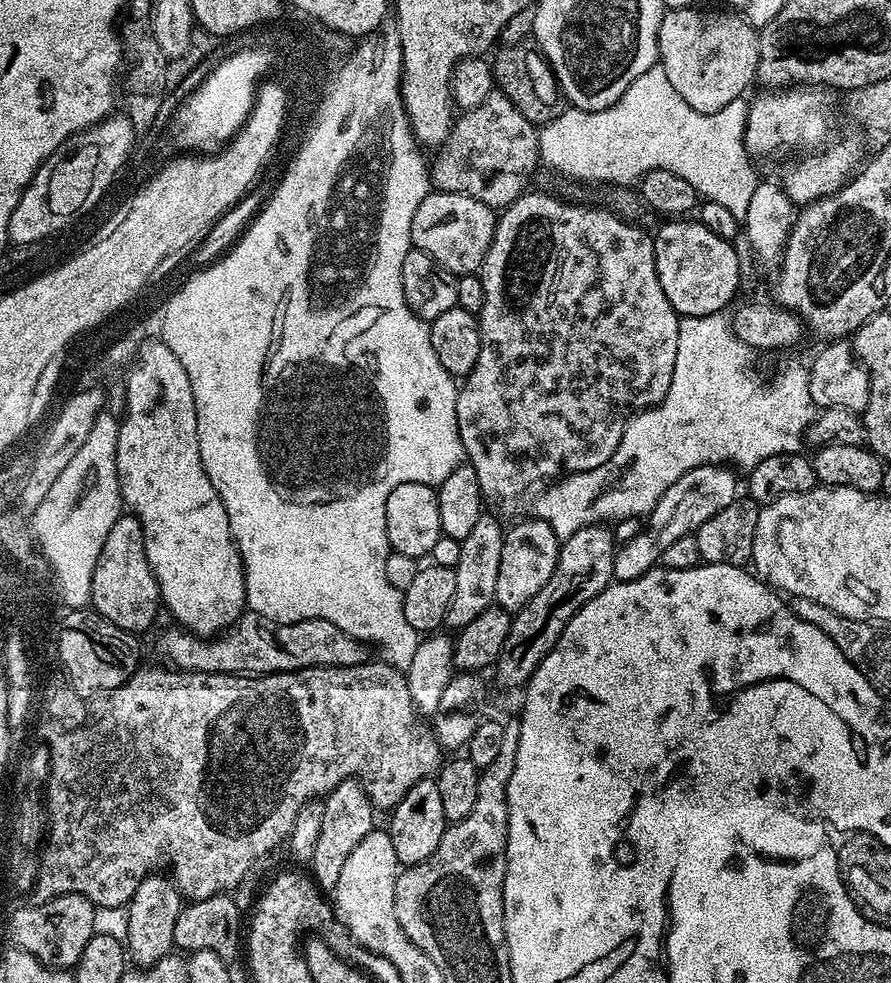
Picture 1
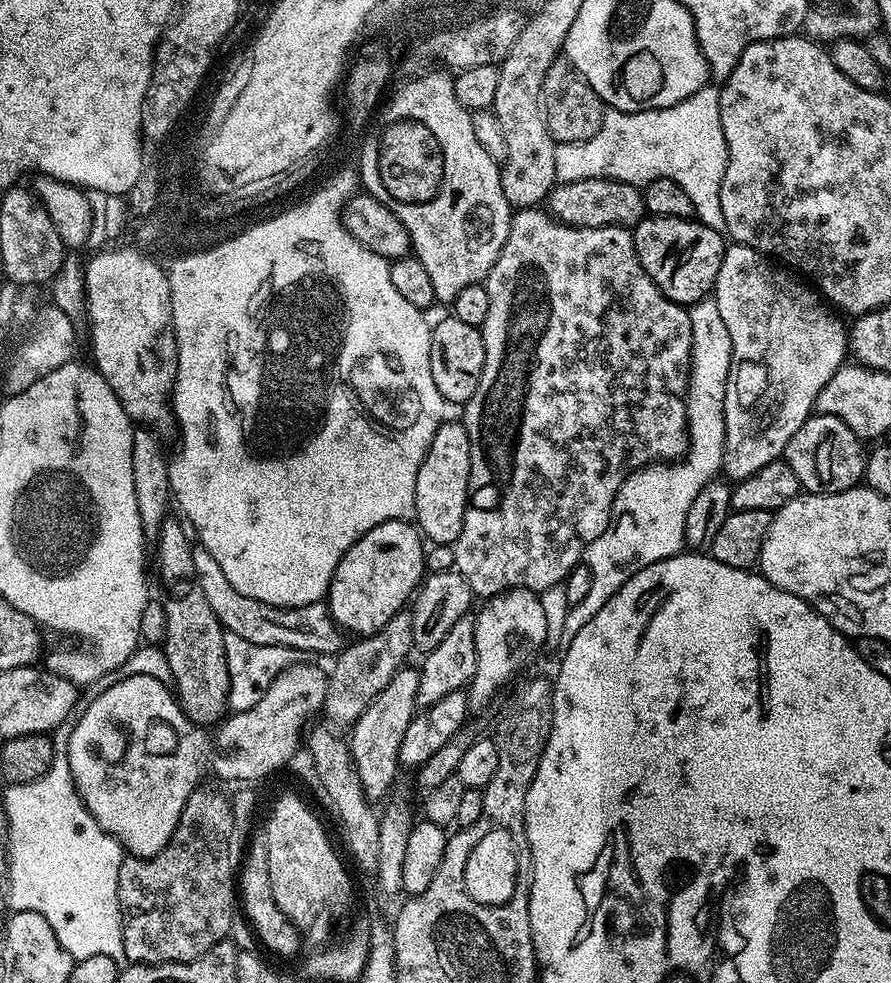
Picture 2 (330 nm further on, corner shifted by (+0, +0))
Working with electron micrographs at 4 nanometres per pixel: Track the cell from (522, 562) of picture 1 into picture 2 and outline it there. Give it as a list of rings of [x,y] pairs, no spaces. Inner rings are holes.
[[[511,588],[498,593],[497,596],[485,599],[484,609],[478,614],[475,613],[474,650],[478,654],[478,666],[471,685],[467,689],[469,709],[486,707],[495,698],[496,691],[503,684],[510,683],[527,666],[528,659],[543,646],[544,639],[548,636],[548,612],[540,600],[543,599],[528,588]]]

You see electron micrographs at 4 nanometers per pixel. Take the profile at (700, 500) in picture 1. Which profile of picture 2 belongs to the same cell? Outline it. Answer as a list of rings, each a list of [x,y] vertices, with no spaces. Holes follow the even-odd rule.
[[[729,243],[714,289],[718,314],[722,314],[722,322],[726,322],[732,343],[722,441],[722,472],[732,482],[750,478],[750,474],[762,470],[770,461],[781,459],[790,438],[813,415],[818,394],[849,355],[849,329],[839,320],[841,317],[803,279],[772,264],[775,263],[763,252],[755,252],[745,244]]]

